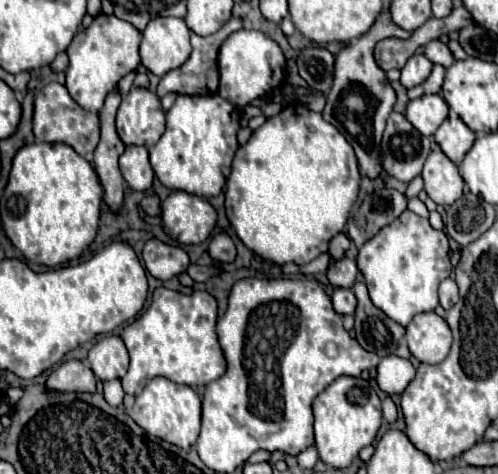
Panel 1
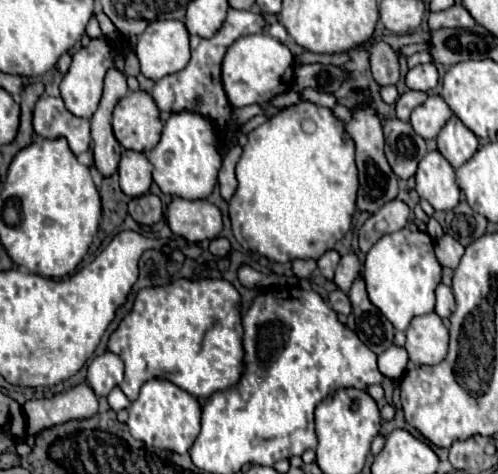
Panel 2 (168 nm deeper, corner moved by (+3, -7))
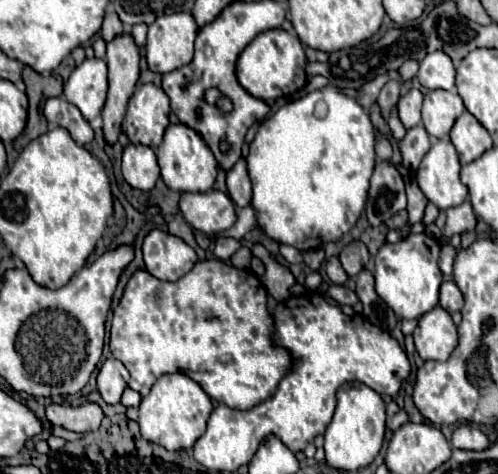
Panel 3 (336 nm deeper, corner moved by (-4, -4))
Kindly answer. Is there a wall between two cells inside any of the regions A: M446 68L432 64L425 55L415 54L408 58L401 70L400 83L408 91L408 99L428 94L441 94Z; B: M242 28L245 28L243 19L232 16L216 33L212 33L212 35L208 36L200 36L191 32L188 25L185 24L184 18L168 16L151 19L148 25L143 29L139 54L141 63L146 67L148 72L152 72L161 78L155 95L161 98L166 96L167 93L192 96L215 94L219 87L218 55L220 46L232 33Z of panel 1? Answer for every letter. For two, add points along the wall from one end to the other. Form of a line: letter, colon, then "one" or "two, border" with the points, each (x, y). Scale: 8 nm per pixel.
A: two, border (433, 64), (430, 73), (425, 79), (408, 90)
B: two, border (191, 32), (191, 51), (189, 57), (176, 68), (168, 70), (161, 78)

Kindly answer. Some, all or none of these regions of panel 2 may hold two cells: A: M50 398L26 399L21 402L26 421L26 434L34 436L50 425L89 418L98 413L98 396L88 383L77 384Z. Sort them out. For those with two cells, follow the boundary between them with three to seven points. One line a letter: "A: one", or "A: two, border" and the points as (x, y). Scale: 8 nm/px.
A: one

